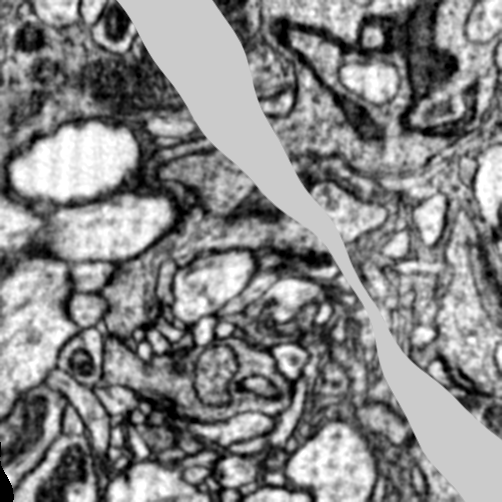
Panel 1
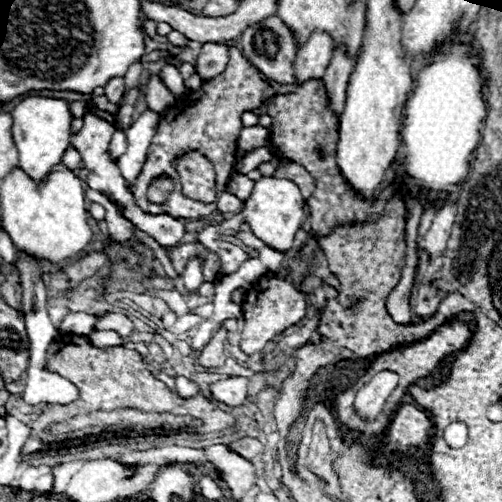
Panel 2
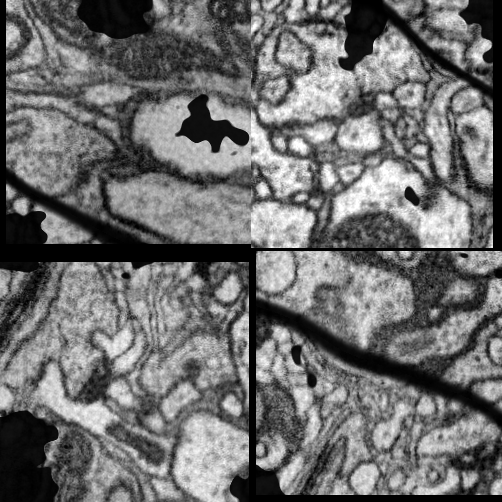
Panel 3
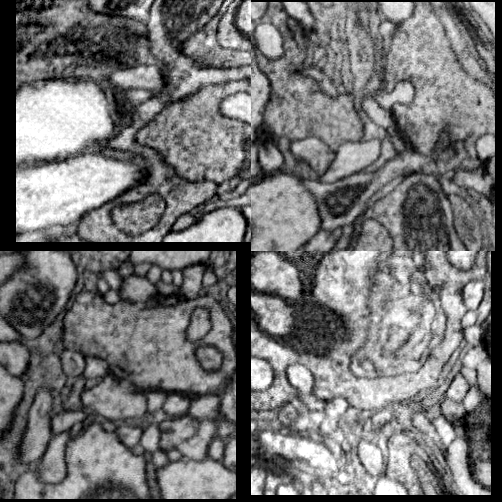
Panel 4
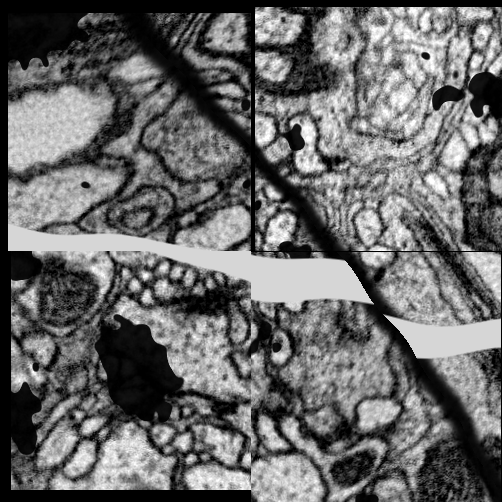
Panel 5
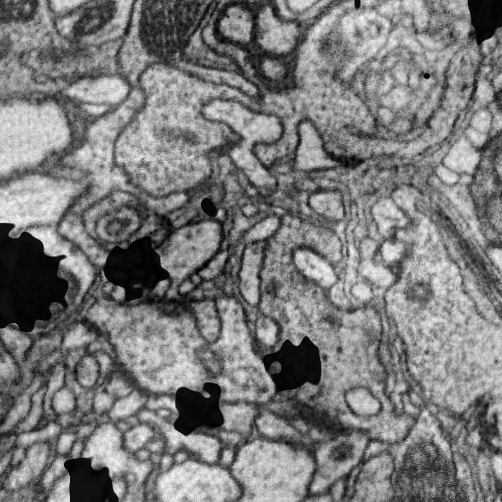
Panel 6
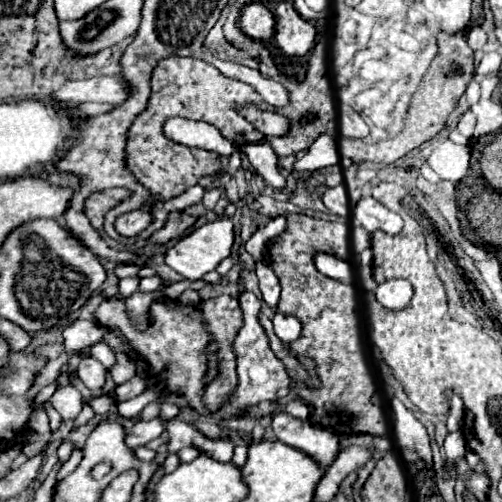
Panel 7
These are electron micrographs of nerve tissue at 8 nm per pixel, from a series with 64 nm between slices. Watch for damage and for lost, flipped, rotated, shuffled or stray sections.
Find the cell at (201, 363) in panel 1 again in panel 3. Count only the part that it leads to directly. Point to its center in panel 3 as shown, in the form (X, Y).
(288, 52)

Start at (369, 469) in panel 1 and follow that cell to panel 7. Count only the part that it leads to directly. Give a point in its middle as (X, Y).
(281, 482)

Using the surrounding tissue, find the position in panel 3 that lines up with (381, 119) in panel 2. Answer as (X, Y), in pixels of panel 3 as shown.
(166, 195)

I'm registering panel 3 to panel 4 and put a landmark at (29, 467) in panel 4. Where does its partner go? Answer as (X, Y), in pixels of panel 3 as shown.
(460, 194)

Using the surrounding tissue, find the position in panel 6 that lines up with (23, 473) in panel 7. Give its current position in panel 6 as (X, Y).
(20, 473)

